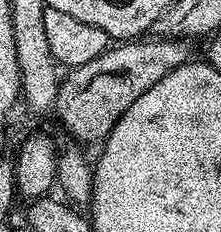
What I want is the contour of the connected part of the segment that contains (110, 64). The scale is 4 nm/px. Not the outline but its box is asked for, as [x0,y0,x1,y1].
[53,37,191,142]

